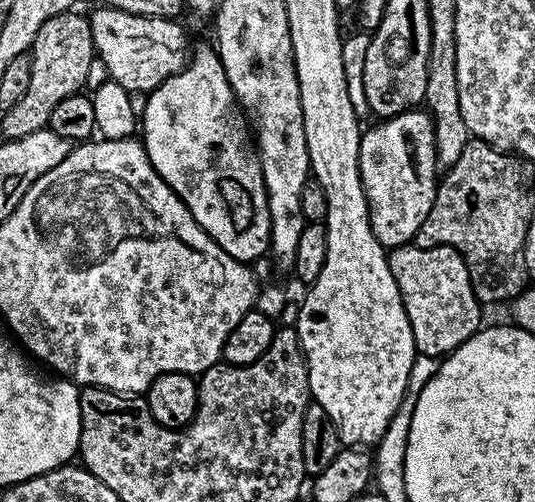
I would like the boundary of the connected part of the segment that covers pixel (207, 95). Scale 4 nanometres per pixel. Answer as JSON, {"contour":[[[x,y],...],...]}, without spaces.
{"contour":[[[212,45],[192,51],[182,70],[175,72],[163,84],[148,91],[146,110],[139,117],[143,145],[155,172],[183,200],[191,216],[237,262],[253,264],[269,250],[271,212],[267,208],[267,192],[258,151],[245,139],[239,103],[227,80],[227,72]]]}

